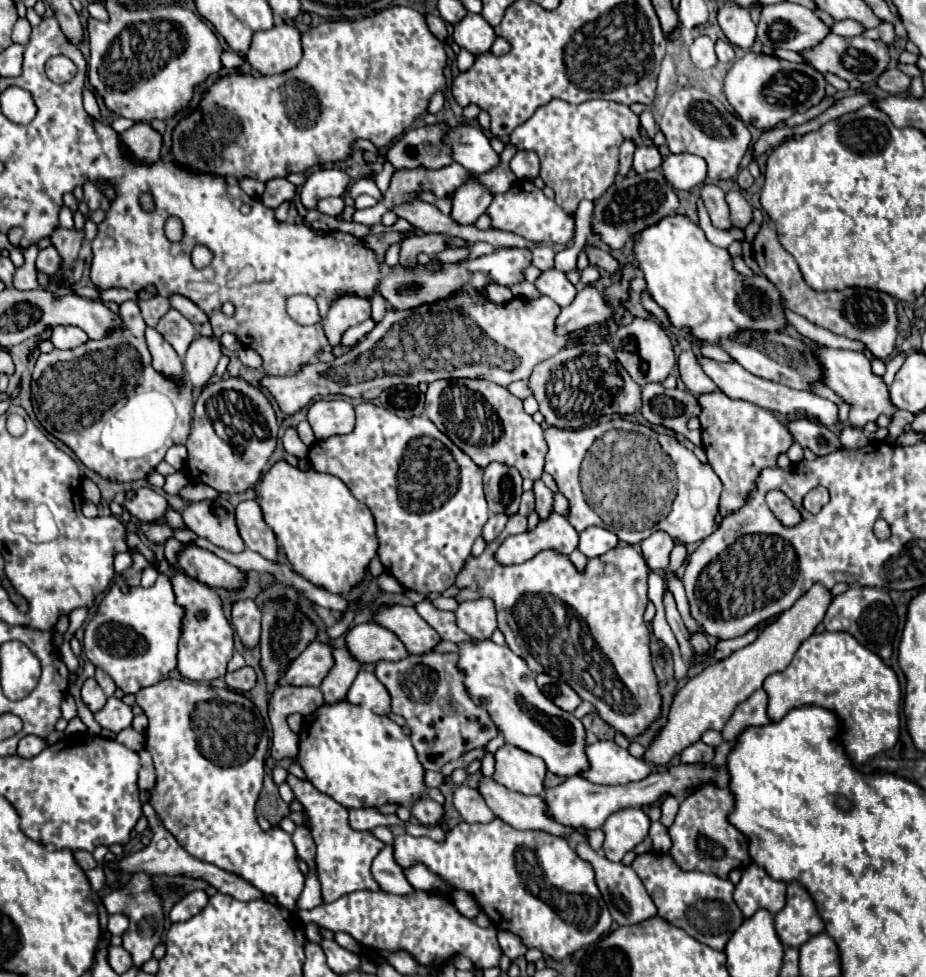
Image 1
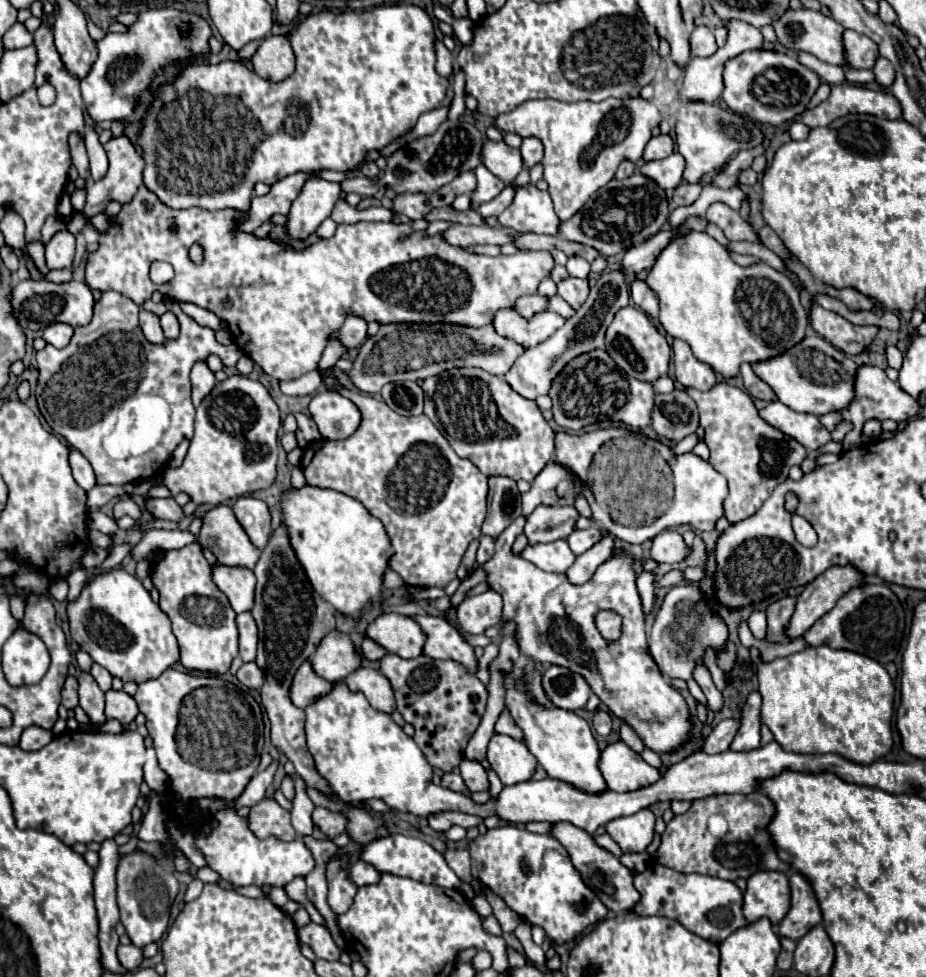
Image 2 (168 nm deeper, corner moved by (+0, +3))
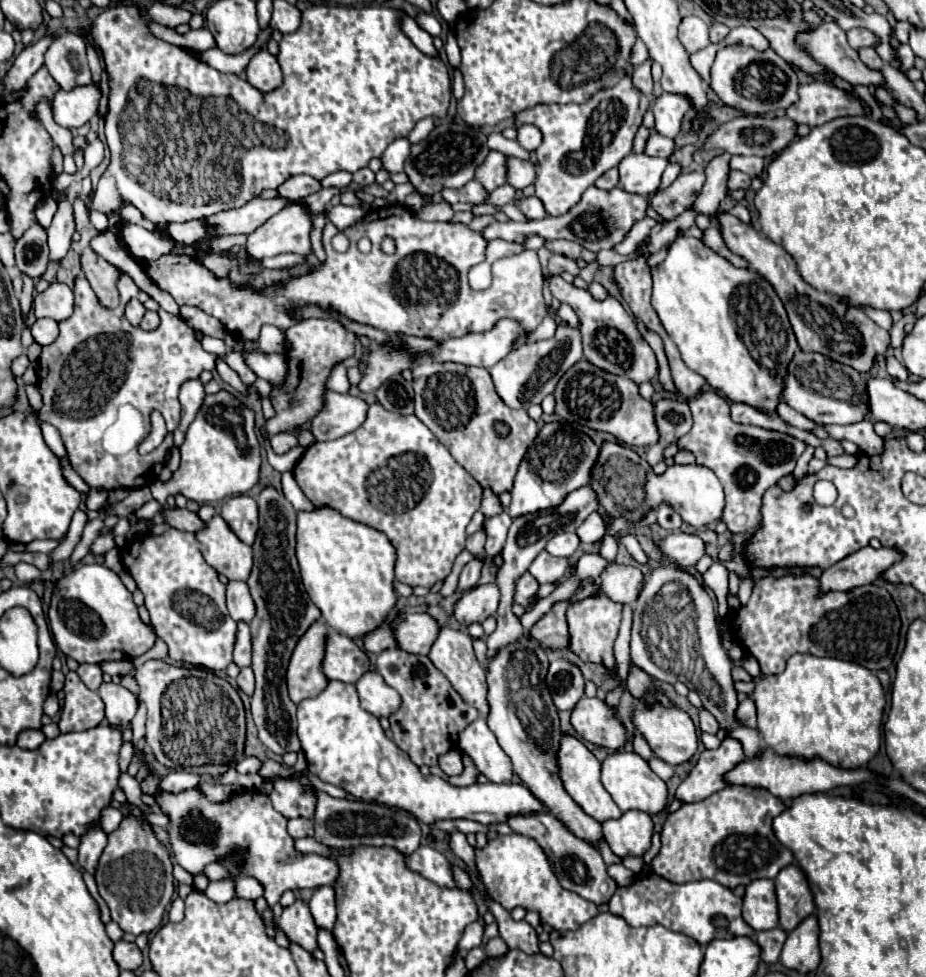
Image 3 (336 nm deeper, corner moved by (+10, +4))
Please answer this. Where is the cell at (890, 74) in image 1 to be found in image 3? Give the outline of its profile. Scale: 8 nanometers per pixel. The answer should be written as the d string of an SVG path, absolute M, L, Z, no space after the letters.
M860 48L858 54L860 54L860 60L862 60L868 68L874 68L874 70L880 70L880 68L882 68L882 58L878 56L878 52L876 52L874 48Z

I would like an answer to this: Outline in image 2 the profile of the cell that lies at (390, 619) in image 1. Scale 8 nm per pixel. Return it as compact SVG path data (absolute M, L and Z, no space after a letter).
M412 615L412 619L422 627L426 635L426 643L422 649L424 655L434 659L454 659L466 665L472 673L476 671L472 645L468 645L446 619L434 615Z

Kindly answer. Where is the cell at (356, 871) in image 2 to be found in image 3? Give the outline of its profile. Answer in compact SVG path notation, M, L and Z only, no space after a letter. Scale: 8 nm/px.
M152 770L142 782L142 794L150 794L156 798L156 804L160 806L162 814L168 816L170 824L166 828L168 832L168 844L170 850L174 854L176 864L180 864L184 870L188 870L190 874L202 874L204 866L212 864L212 862L224 862L226 856L230 854L240 854L240 864L238 864L238 872L244 876L252 876L256 878L262 888L264 888L264 898L268 902L268 906L272 908L274 904L278 904L280 896L286 890L300 890L300 888L318 888L318 886L326 886L326 884L334 884L336 876L338 876L338 866L336 862L332 862L330 858L318 856L318 854L302 854L294 848L294 840L290 838L290 834L286 832L286 818L274 810L270 798L266 794L262 794L256 788L244 788L242 792L234 792L232 798L228 802L210 802L206 798L206 794L198 788L190 788L178 794L172 792L164 792L160 790L160 780L162 776Z

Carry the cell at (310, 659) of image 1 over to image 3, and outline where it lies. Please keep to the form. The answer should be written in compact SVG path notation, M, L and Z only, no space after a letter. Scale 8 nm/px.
M328 628L326 656L324 656L324 674L328 680L340 680L354 684L370 668L368 654L356 646L356 642L332 628Z

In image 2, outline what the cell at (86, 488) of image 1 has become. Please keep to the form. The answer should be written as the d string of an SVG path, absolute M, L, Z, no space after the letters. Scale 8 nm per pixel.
M72 449L70 451L70 465L72 465L72 473L74 473L74 479L76 483L84 489L84 491L90 491L94 485L96 485L96 479L94 479L94 471L92 471L92 465L86 461L86 457Z

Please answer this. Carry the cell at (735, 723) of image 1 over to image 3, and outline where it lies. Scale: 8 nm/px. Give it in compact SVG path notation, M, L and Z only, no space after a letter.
M724 738L718 750L704 750L700 754L698 764L686 776L686 780L678 786L676 798L684 802L700 802L714 792L726 788L726 772L736 768L742 760L746 760L742 746L734 738Z

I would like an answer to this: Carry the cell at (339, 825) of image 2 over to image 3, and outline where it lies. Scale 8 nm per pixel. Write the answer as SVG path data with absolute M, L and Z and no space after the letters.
M306 818L288 820L288 834L290 834L292 838L312 836L312 834L314 834L314 824L312 824L312 820L306 820Z

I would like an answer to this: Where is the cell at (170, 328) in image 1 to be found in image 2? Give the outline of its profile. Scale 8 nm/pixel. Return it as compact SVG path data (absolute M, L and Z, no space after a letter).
M166 311L162 317L160 317L160 323L162 323L162 329L164 329L164 335L168 341L174 341L178 335L180 335L180 323L176 319L176 315L172 311Z

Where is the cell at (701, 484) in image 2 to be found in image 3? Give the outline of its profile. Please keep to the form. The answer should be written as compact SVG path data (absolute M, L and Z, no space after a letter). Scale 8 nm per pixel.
M672 464L662 476L656 474L650 476L650 488L644 488L644 506L626 518L634 522L642 514L646 514L648 508L656 508L660 502L668 502L682 516L686 524L694 528L702 528L720 520L724 508L724 490L720 480L714 476L714 472L700 464L688 464L688 466Z

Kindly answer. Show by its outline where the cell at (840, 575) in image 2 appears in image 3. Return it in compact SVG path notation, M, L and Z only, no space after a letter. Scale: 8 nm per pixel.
M860 548L858 552L824 570L824 574L820 576L820 590L848 592L856 586L872 584L882 576L882 572L886 572L886 568L890 568L898 560L902 560L902 552L898 552L896 548Z

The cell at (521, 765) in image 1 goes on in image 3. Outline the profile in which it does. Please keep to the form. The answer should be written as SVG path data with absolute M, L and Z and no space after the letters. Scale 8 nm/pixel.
M478 718L470 722L458 734L458 748L468 754L476 768L490 782L510 782L512 780L512 764L508 754L500 748L496 736L486 724L486 718Z

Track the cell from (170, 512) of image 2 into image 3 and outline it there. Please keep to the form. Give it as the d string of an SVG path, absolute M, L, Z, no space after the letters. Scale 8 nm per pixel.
M174 508L174 510L164 510L164 520L168 526L184 530L184 532L200 532L202 528L206 528L206 522L200 520L200 516L196 512L190 510L182 510L182 508Z

